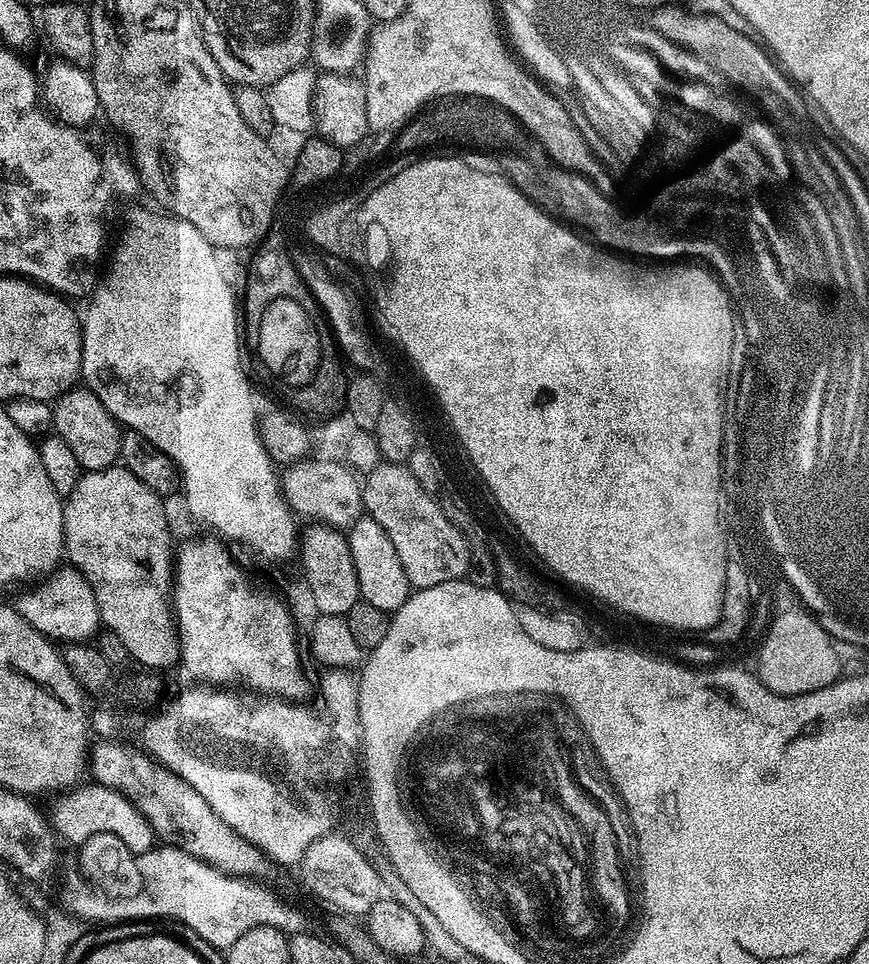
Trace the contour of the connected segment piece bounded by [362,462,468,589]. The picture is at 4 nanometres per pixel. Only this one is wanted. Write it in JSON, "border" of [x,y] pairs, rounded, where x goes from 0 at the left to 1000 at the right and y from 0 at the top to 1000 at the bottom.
{"border":[[[438,479],[417,498],[418,530],[444,550],[449,563],[453,565],[453,575],[463,583],[463,591],[467,591],[467,600],[475,611],[504,608],[509,604],[518,604],[537,599],[539,566],[530,556],[516,547],[506,531],[479,501],[463,489],[463,481]]]}

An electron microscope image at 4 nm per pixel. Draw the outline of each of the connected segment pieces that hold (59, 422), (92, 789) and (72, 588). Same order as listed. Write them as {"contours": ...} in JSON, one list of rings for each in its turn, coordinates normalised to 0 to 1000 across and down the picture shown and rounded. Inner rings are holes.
{"contours":[[[[89,400],[69,410],[60,424],[60,442],[63,451],[70,452],[76,463],[85,467],[85,475],[90,475],[97,490],[127,485],[137,478],[139,441],[101,402]]],[[[113,812],[96,814],[77,823],[74,834],[69,835],[58,849],[61,862],[76,869],[84,878],[96,876],[104,867],[130,864],[155,887],[171,884],[177,876],[177,864],[168,848],[139,822]],[[176,871],[176,872],[175,872]]],[[[70,587],[41,609],[44,610],[38,614],[28,615],[23,623],[17,623],[16,627],[18,634],[25,637],[30,645],[35,645],[35,649],[39,649],[39,654],[44,654],[61,666],[74,664],[72,666],[78,668],[96,668],[105,665],[116,655],[113,620],[108,620],[108,612],[104,612],[104,604],[94,600],[89,589]]]]}

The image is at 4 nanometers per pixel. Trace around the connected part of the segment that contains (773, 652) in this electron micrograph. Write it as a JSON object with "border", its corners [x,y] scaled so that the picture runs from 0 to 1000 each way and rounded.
{"border":[[[925,633],[918,639],[906,639],[904,636],[900,636],[903,642],[898,647],[893,647],[893,656],[887,656],[884,663],[884,673],[879,675],[879,682],[872,685],[872,692],[875,692],[872,700],[876,707],[887,718],[894,718],[896,722],[917,722],[918,720],[932,720],[937,716],[946,716],[961,705],[968,704],[967,680],[962,677],[962,672],[957,669],[952,654],[942,647],[944,643],[936,641]]]}

